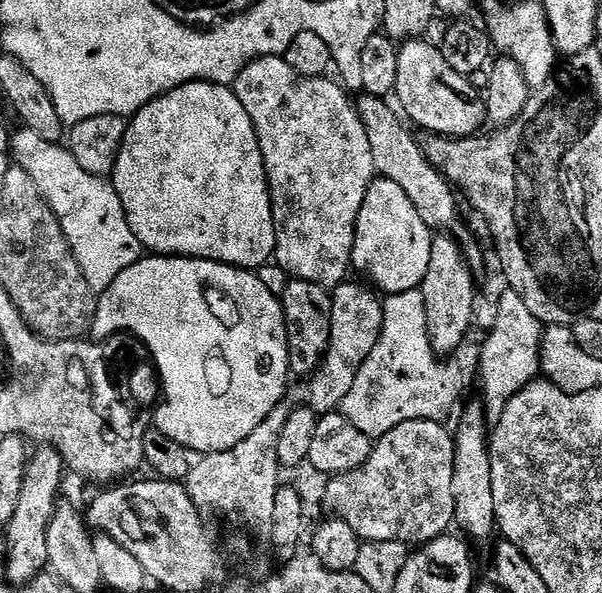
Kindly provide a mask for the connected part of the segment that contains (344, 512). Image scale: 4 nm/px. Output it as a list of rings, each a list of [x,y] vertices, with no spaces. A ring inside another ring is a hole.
[[[411,420],[402,422],[394,430],[390,430],[385,436],[379,437],[375,441],[370,458],[362,466],[358,466],[349,472],[343,472],[341,476],[331,477],[326,483],[324,492],[324,506],[335,516],[335,519],[344,520],[354,529],[361,541],[386,542],[387,540],[397,540],[407,546],[423,546],[430,540],[437,540],[439,536],[445,535],[449,531],[448,527],[453,527],[456,519],[456,503],[454,502],[454,454],[456,453],[456,442],[453,433],[444,429],[445,425],[439,420]]]

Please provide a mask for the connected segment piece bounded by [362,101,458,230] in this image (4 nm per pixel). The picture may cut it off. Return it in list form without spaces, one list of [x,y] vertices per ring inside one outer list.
[[[389,101],[384,103],[384,112],[384,116],[378,116],[378,132],[374,132],[374,128],[370,126],[362,126],[368,140],[368,152],[372,154],[370,160],[374,170],[381,177],[397,182],[406,190],[425,224],[442,230],[449,229],[448,226],[454,225],[458,220],[458,202],[453,185],[425,158],[423,145],[418,140],[416,142],[404,126],[403,117]]]

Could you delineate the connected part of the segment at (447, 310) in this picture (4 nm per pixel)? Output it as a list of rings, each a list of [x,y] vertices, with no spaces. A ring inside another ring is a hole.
[[[447,233],[434,236],[430,266],[421,284],[424,309],[427,314],[427,332],[431,346],[438,356],[452,353],[464,340],[474,314],[473,275],[463,255],[461,245]]]

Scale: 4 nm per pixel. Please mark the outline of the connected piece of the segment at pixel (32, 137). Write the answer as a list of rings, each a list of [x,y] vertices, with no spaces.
[[[25,126],[20,130],[10,140],[13,161],[32,176],[59,218],[75,260],[93,293],[107,293],[122,271],[143,259],[146,250],[132,228],[126,202],[112,181],[84,170],[65,145],[45,140],[41,134]]]

